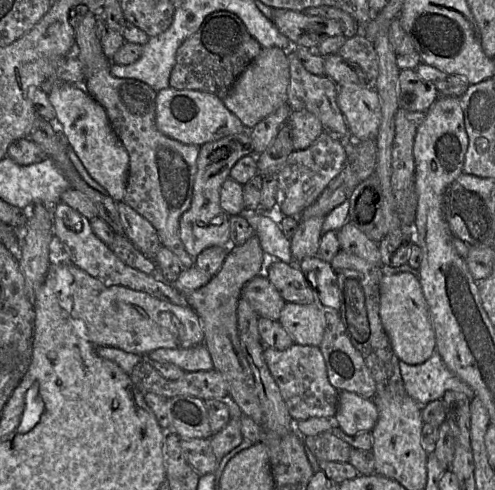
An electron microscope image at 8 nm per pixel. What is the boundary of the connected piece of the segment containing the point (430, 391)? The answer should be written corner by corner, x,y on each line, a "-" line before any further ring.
436,349
432,355
421,364
410,365
400,360
399,367
407,395
420,405
426,405
433,400
441,399
448,390
462,392
469,401
475,397
473,389
445,365

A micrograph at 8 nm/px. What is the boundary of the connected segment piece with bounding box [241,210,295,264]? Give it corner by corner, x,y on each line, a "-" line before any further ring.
244,210
241,215
253,228
264,253
274,256
284,263
295,264
290,240
281,231
275,212

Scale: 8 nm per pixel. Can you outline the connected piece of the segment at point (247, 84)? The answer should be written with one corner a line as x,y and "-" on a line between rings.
278,47
262,48
258,57
236,79
228,95
221,100
251,130
288,102
289,75
287,52

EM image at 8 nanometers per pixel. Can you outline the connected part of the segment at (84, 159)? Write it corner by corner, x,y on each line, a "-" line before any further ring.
56,77
54,82
48,98
56,112
55,124
67,138
89,175
115,202
122,202
126,192
129,155
113,131
106,110
88,92

